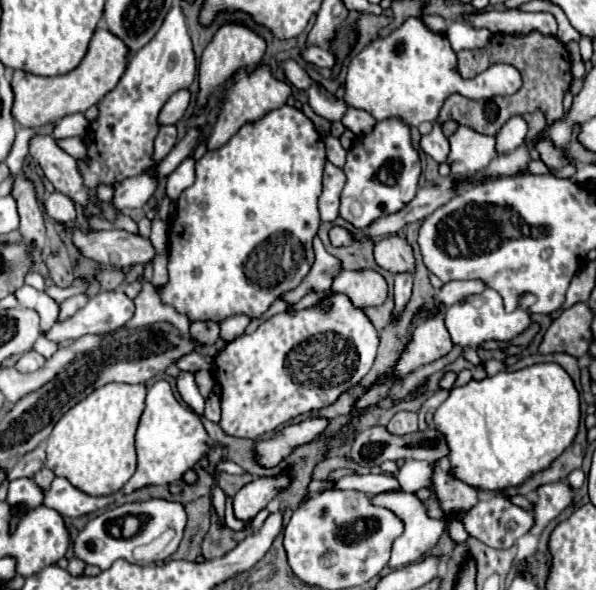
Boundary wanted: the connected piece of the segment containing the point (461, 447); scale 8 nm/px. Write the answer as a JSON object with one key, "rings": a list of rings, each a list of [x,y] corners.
{"rings":[[[534,364],[534,366],[526,366],[522,370],[516,372],[508,372],[502,370],[496,376],[486,376],[484,380],[470,380],[464,386],[456,386],[450,390],[448,398],[438,406],[438,410],[434,412],[434,428],[444,436],[446,446],[448,446],[448,462],[450,462],[450,470],[456,478],[460,478],[462,482],[468,482],[470,486],[478,488],[478,490],[494,490],[500,492],[504,488],[512,488],[512,486],[522,486],[530,476],[534,476],[536,472],[542,472],[546,468],[550,468],[550,464],[574,442],[576,434],[578,434],[578,426],[580,426],[580,394],[572,382],[572,378],[568,376],[568,372],[560,366],[560,364]]]}

